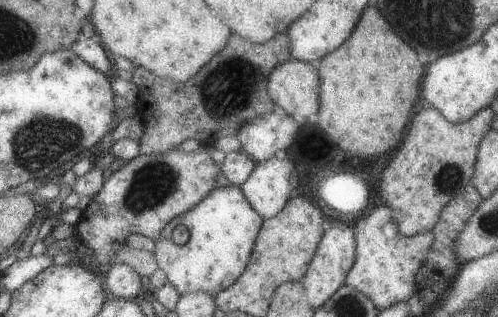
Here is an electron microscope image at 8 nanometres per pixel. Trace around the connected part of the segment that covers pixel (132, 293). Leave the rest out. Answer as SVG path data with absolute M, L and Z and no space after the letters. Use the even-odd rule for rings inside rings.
M111 264L110 271L106 276L108 291L115 298L138 300L144 296L142 291L143 277L127 264Z

